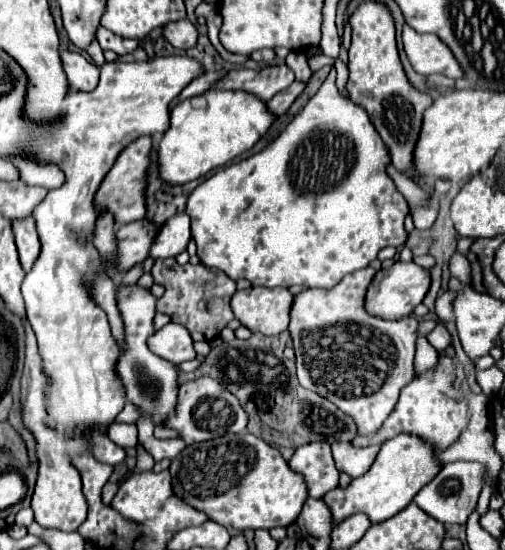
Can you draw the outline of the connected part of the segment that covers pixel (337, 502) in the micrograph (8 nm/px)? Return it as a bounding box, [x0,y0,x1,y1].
[323,435,441,525]

